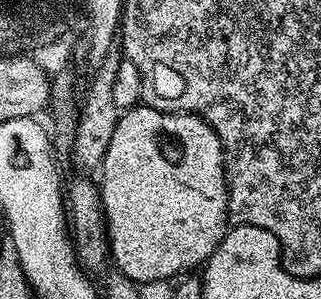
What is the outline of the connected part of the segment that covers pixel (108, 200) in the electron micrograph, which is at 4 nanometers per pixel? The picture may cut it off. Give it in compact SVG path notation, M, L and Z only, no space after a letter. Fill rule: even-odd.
M144 103L124 110L99 175L108 256L127 279L144 283L180 278L196 265L204 266L225 238L230 224L225 152L219 135L202 117L164 113Z

